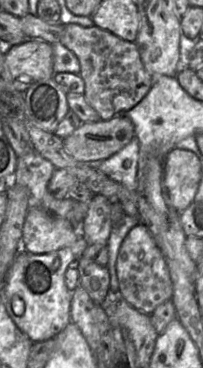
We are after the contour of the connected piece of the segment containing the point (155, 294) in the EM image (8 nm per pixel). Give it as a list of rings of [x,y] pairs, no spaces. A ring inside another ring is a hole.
[[[143,223],[133,227],[123,240],[116,260],[116,273],[122,298],[136,310],[151,315],[160,304],[171,301],[173,286],[166,260]]]

